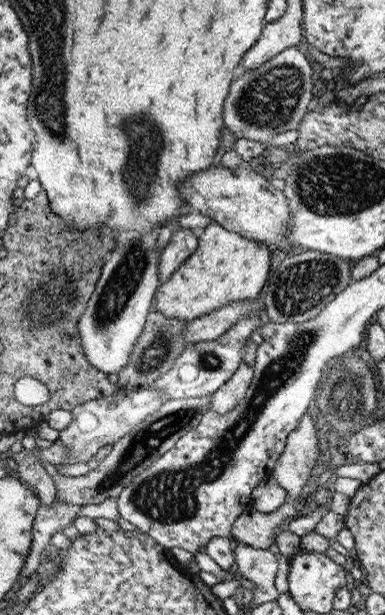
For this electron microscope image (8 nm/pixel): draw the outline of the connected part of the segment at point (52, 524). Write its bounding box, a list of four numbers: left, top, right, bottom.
[20,500,81,578]

